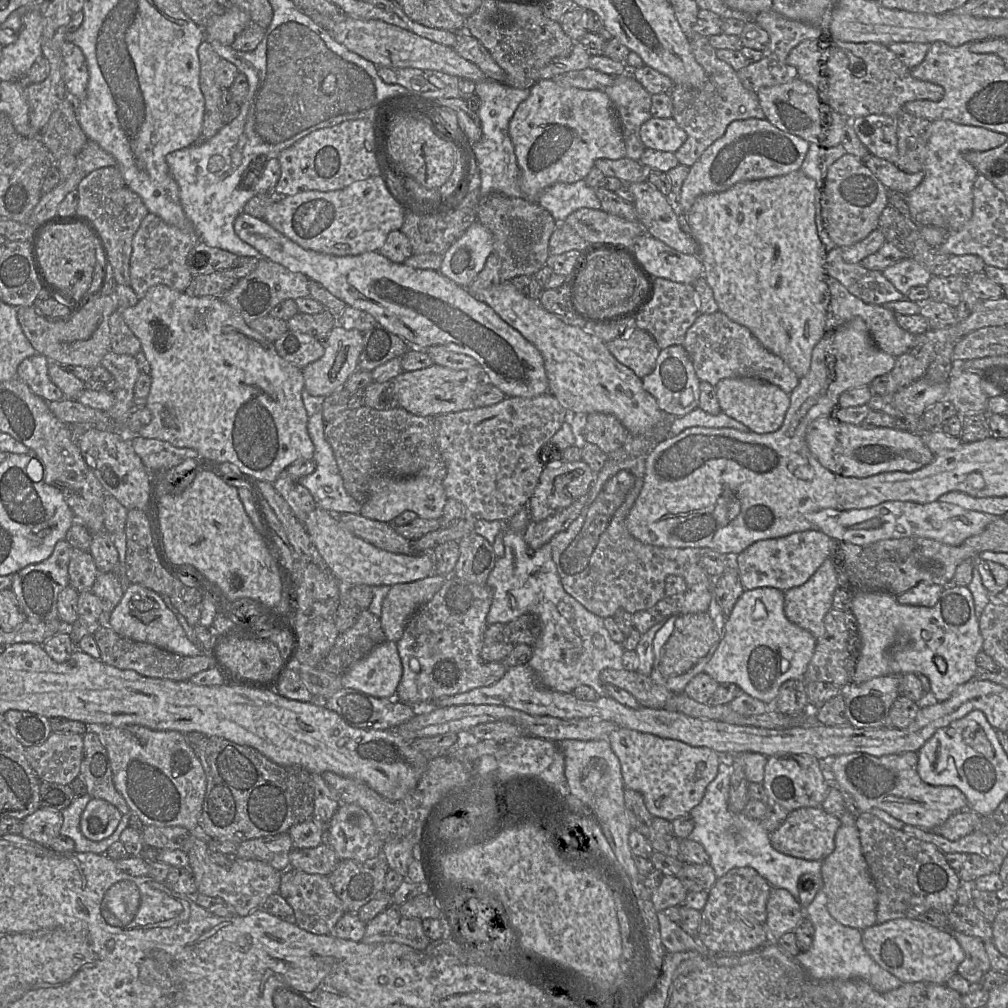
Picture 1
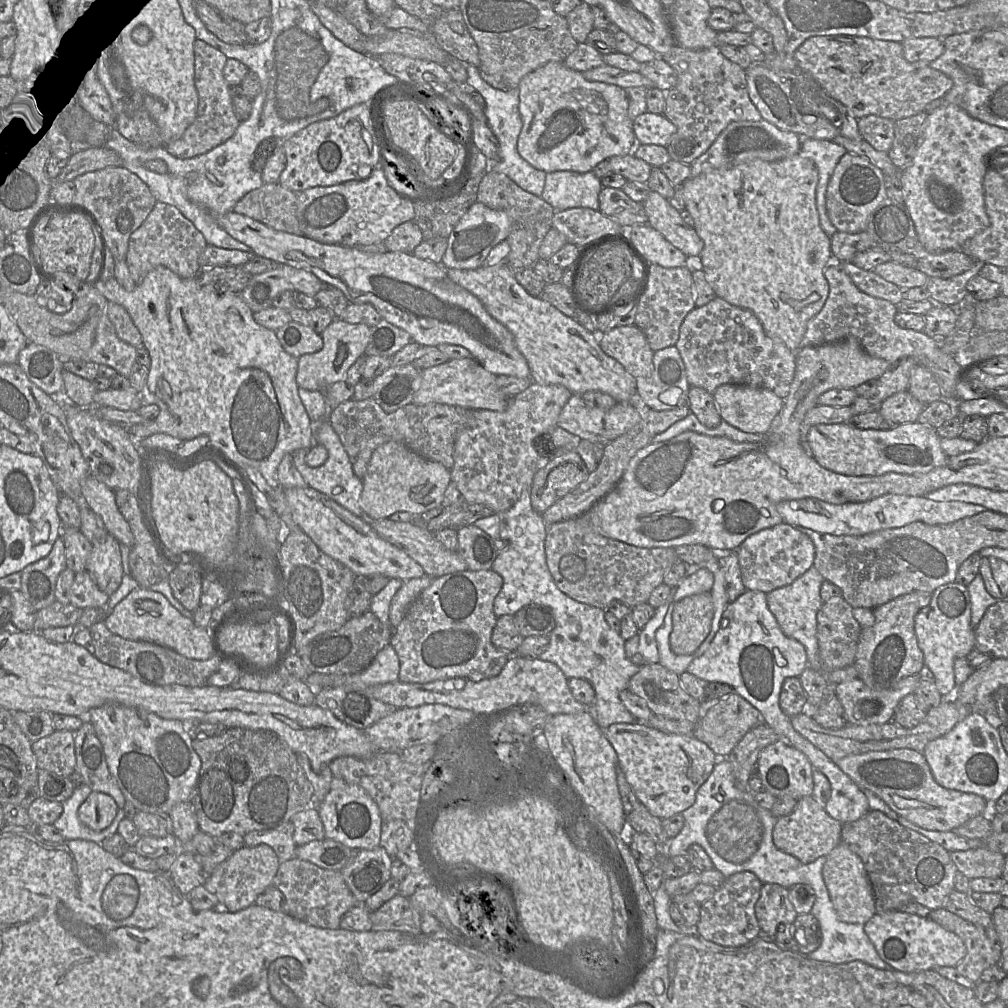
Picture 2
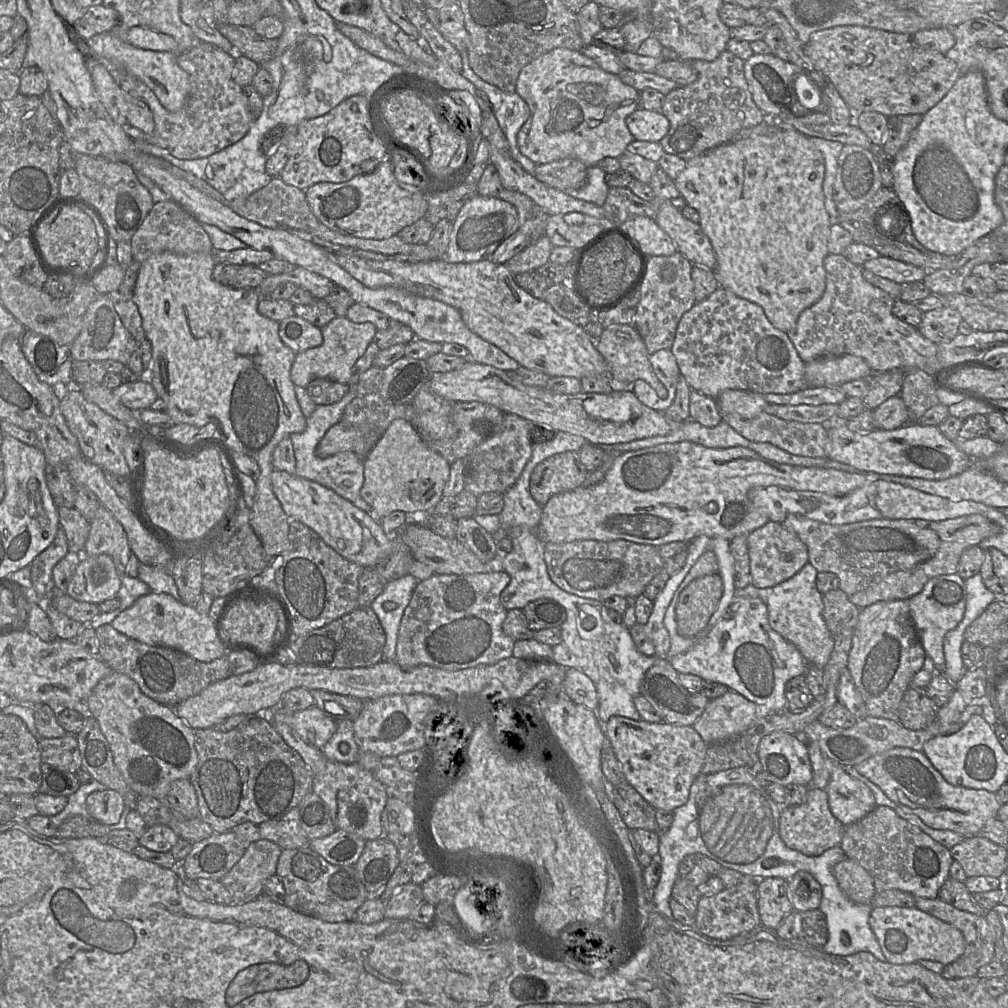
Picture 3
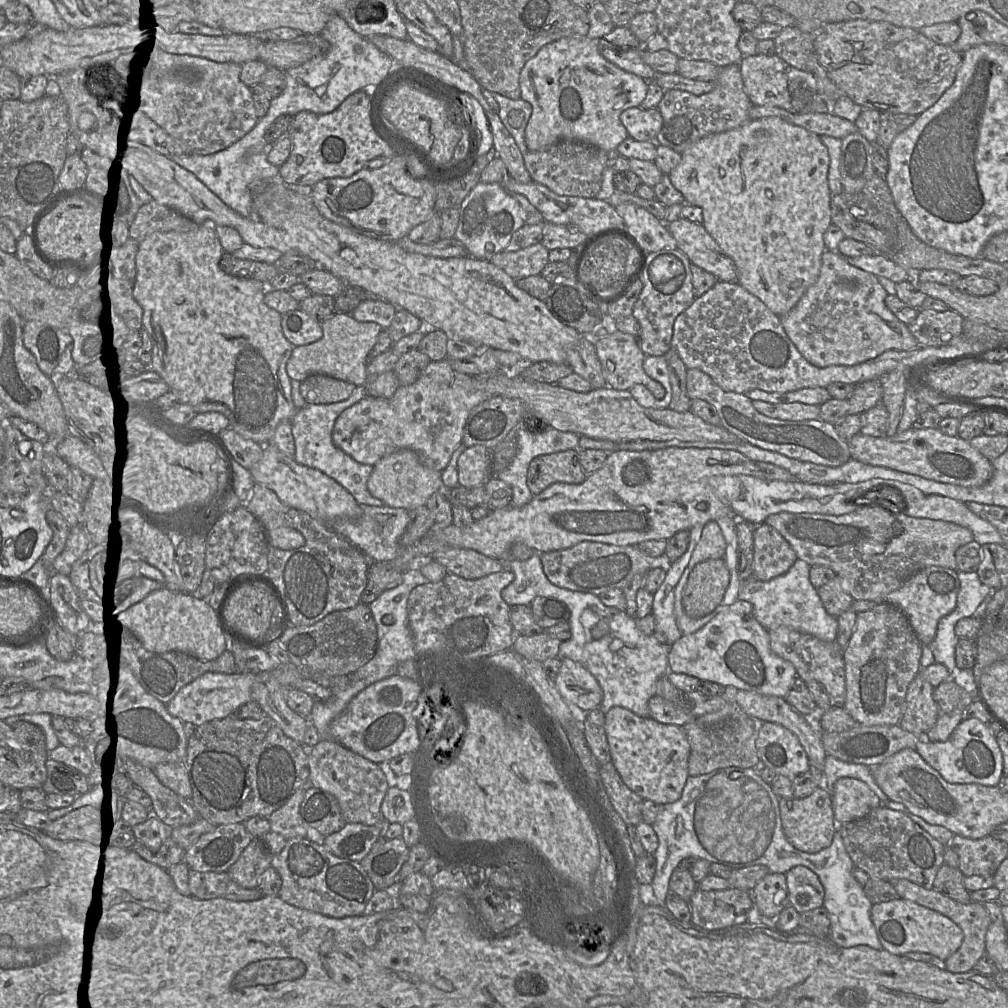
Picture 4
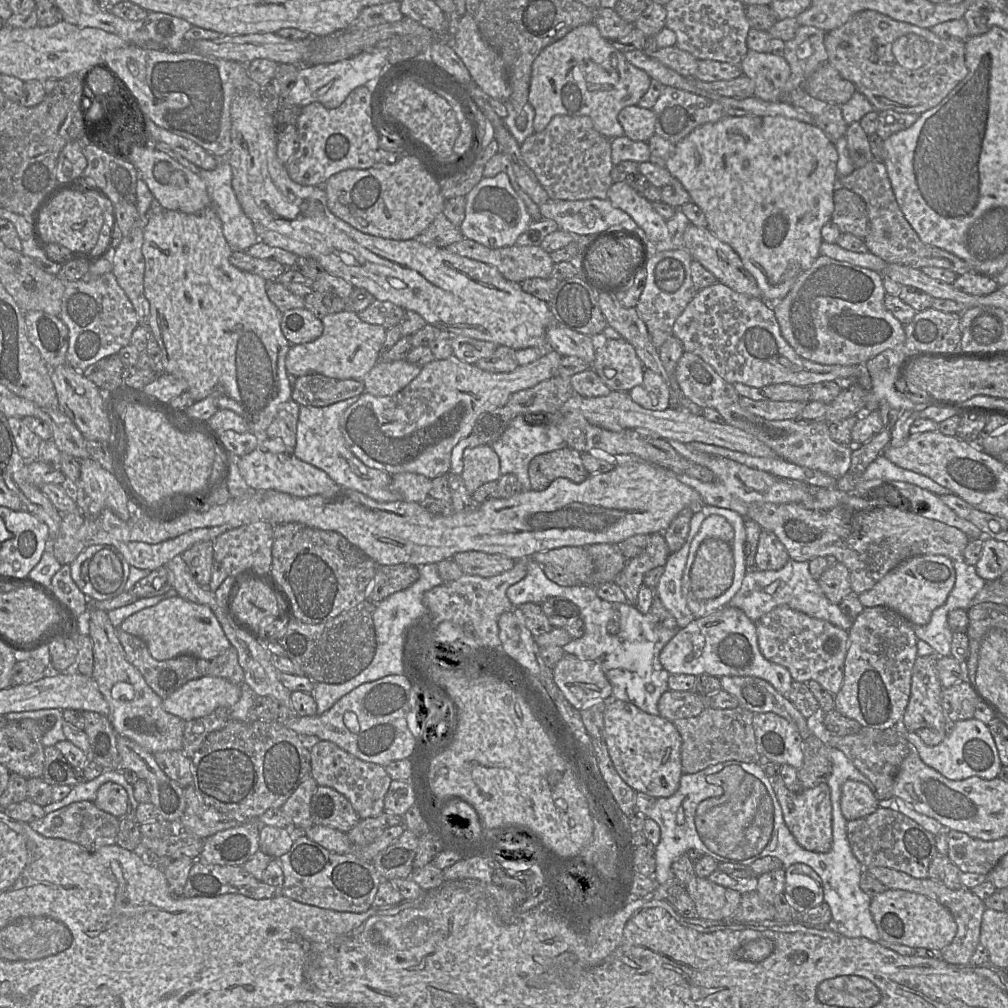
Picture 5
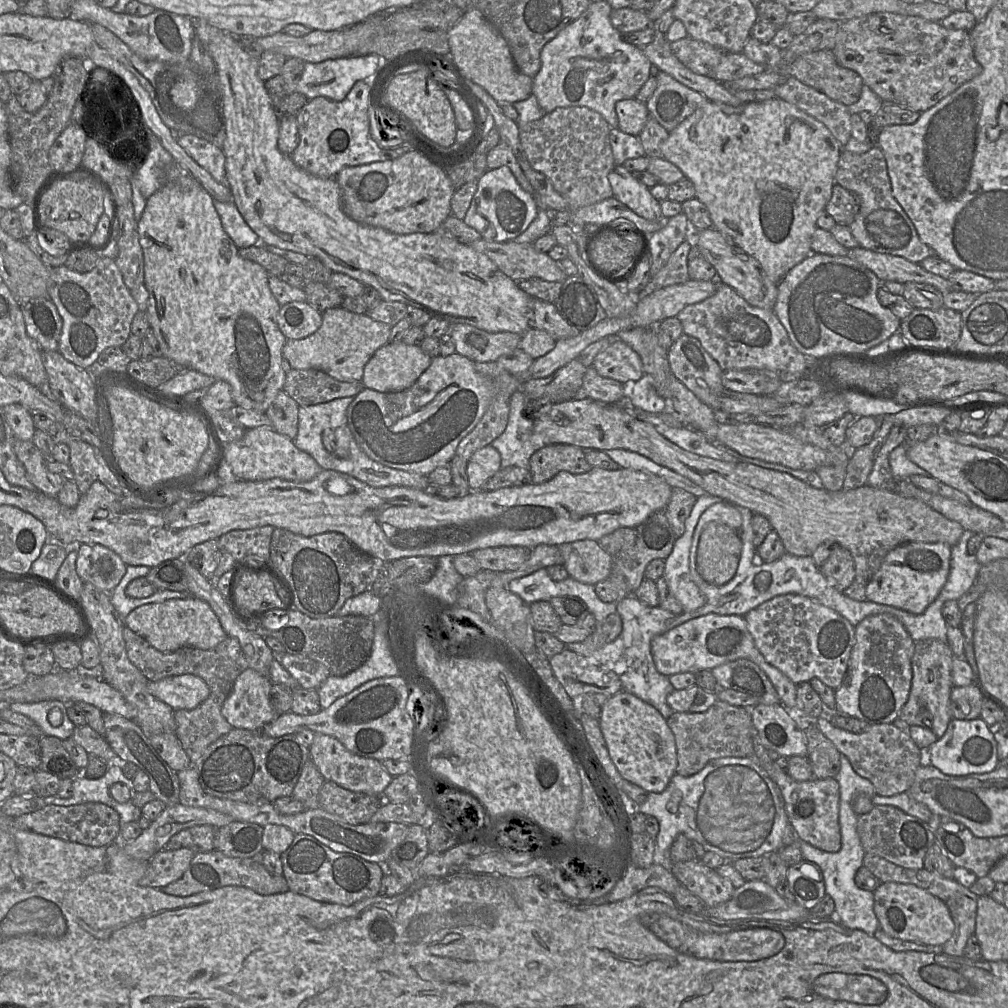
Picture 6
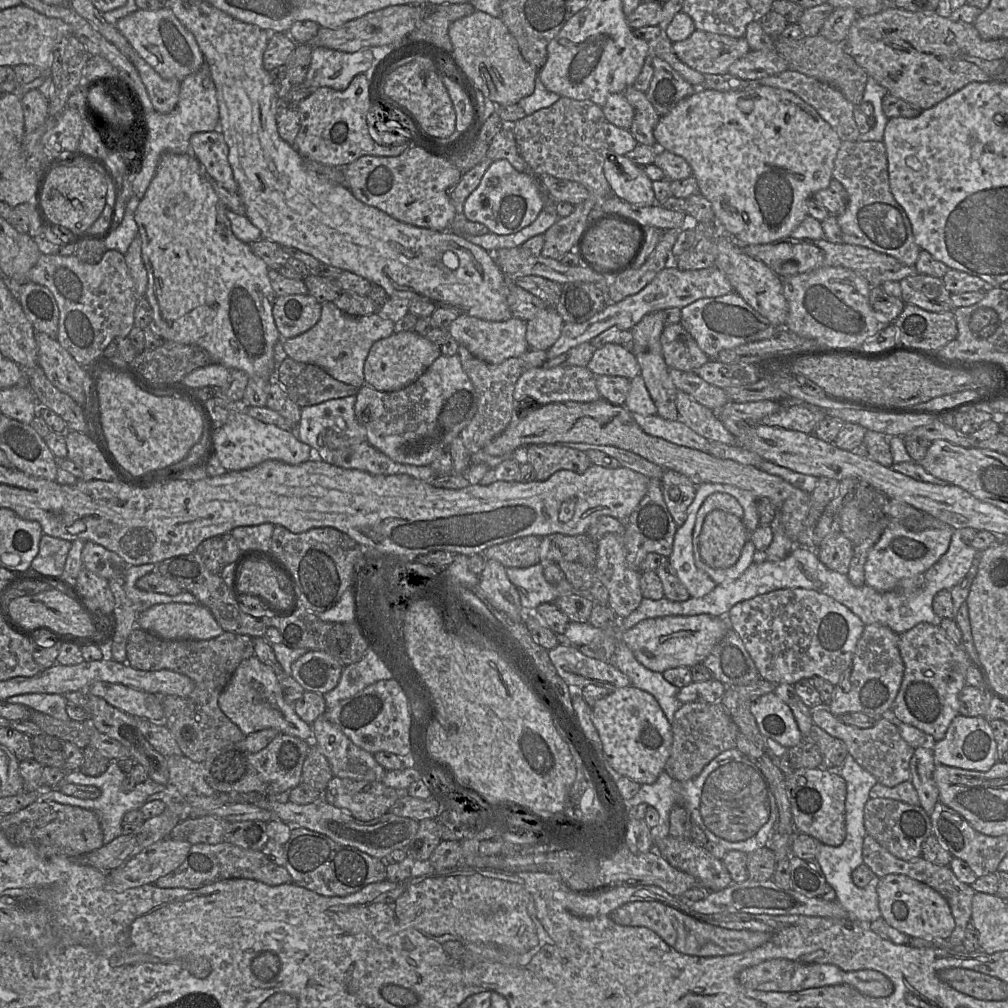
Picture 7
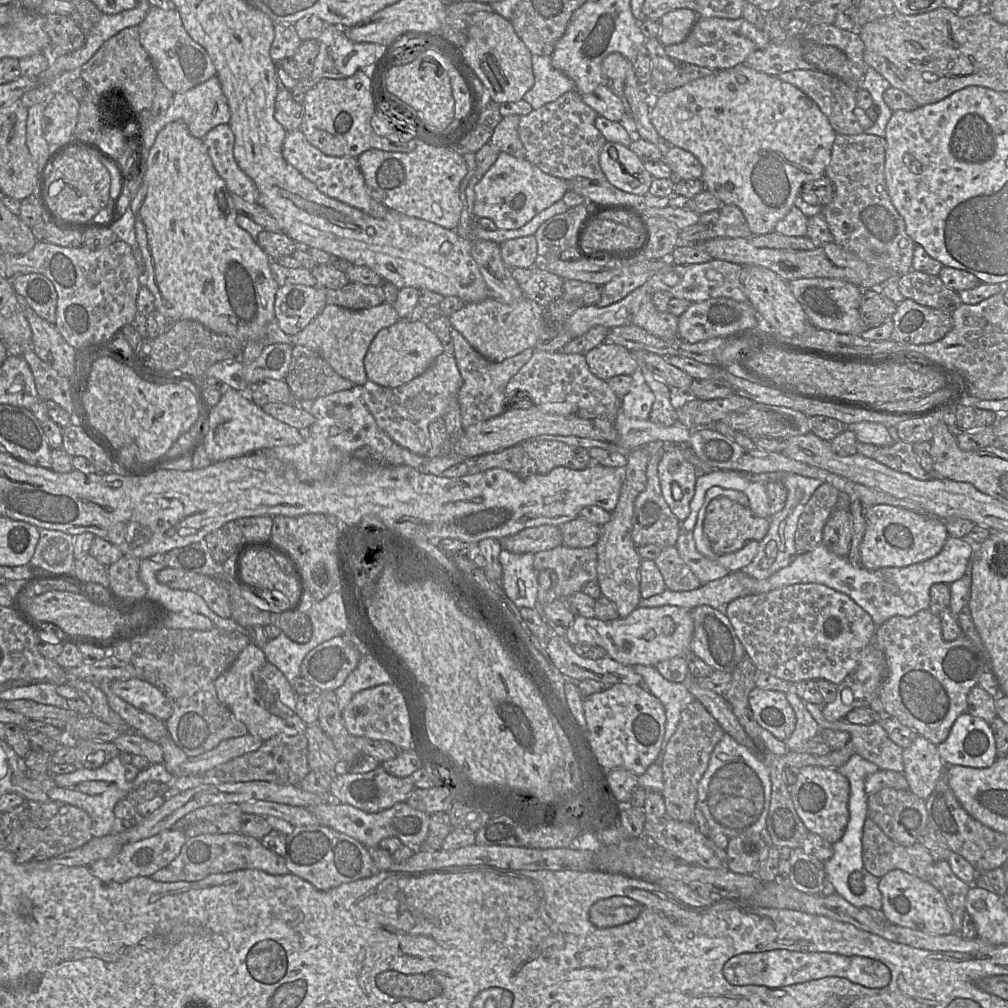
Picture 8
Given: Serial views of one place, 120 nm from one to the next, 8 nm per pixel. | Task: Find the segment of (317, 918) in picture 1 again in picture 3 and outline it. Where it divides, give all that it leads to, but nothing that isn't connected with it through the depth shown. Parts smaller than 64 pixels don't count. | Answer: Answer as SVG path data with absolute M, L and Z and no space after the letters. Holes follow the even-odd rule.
M310 846L282 850L277 863L276 875L285 889L283 900L285 906L326 922L353 920L356 911L369 898L369 893L354 866L331 864Z

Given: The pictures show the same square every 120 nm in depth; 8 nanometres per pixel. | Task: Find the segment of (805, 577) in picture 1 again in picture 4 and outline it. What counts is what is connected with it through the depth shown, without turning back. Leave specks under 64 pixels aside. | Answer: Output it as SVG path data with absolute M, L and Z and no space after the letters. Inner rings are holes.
M761 523L754 527L752 578L768 581L786 573L798 559L786 539L772 526Z

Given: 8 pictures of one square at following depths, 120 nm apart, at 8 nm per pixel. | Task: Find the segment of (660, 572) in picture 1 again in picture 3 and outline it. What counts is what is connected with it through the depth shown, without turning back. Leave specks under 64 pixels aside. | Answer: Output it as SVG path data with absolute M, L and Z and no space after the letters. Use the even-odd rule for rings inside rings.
M627 540L548 542L544 544L544 561L551 581L560 589L601 603L613 596L637 598L643 594L649 582L665 569L665 560L656 546Z

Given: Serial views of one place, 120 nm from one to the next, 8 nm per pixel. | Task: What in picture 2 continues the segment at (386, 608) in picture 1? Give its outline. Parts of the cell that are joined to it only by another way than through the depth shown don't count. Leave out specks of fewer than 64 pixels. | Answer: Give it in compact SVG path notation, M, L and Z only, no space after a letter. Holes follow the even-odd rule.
M425 574L420 578L404 581L401 588L393 596L390 604L389 622L393 630L401 623L410 605L423 590L431 585L435 578Z

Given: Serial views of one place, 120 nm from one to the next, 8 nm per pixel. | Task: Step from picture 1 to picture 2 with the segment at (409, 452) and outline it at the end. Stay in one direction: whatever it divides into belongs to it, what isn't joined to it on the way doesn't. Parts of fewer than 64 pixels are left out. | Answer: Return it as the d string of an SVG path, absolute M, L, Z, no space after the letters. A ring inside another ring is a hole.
M372 397L365 399L365 400L361 400L361 401L356 401L356 400L351 398L348 401L338 405L335 409L329 411L329 413L327 415L327 420L331 424L332 428L334 429L336 434L338 435L343 447L345 448L345 450L349 456L350 462L352 464L353 471L354 471L355 475L363 480L363 478L367 472L368 464L370 462L370 459L371 459L371 456L372 456L374 450L376 448L378 448L380 445L382 445L386 442L389 442L389 441L396 441L396 442L403 443L404 445L406 445L410 450L412 450L416 454L418 454L418 455L420 455L423 458L426 458L428 460L441 463L443 466L445 466L448 470L451 471L451 469L454 466L453 452L454 452L455 440L458 437L458 435L460 434L460 432L466 427L466 413L467 413L468 409L478 409L478 408L463 408L463 407L459 407L459 406L453 406L453 405L447 405L447 404L441 404L441 403L430 403L430 404L425 404L425 405L416 405L414 403L410 403L408 405L405 405L404 407L397 409L396 411L394 411L392 413L388 413L388 412L385 412L375 402L375 400Z

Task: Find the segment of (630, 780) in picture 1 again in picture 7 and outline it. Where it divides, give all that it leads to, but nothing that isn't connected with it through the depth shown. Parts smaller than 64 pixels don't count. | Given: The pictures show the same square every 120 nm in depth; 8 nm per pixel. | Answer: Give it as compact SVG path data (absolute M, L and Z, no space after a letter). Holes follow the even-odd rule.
M632 685L611 691L592 707L592 721L610 766L639 784L653 784L665 770L673 732L659 703L650 693Z

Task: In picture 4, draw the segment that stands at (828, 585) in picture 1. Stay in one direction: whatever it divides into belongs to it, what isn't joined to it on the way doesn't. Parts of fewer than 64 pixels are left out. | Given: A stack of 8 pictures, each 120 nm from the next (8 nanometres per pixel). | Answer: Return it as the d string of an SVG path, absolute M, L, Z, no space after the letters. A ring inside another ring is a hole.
M797 559L786 573L771 580L760 581L751 578L748 581L743 581L738 599L752 604L756 620L766 630L786 626L824 641L835 641L838 620L825 610L817 589L810 582L809 570L809 564Z

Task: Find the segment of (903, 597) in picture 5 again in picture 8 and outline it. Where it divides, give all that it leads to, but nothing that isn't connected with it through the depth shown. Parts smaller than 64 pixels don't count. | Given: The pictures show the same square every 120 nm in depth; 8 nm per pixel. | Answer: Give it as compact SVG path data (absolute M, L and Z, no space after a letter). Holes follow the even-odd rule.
M892 505L867 507L865 518L866 530L860 554L861 564L868 570L906 567L933 558L942 550L949 536L944 521Z

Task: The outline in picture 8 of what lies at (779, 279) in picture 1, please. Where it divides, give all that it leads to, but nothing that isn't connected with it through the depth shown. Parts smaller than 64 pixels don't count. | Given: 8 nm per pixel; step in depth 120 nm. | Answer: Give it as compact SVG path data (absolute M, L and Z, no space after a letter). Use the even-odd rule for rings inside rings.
M744 64L719 70L713 75L696 79L686 85L654 97L651 101L650 120L657 133L665 142L682 148L697 157L703 166L701 180L705 189L717 197L721 204L733 204L739 207L753 235L764 235L774 232L777 222L783 219L790 209L795 206L795 200L801 194L803 184L825 175L825 169L830 162L832 146L837 135L825 114L804 92L794 85L780 80L778 76L758 72Z

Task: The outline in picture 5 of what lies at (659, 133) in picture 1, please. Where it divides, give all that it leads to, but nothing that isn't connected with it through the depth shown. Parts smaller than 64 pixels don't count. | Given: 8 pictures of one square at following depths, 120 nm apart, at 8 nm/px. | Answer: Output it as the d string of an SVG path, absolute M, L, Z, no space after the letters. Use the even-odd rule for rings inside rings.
M636 105L623 108L618 120L624 129L624 136L633 141L647 142L655 134L656 115L652 109Z

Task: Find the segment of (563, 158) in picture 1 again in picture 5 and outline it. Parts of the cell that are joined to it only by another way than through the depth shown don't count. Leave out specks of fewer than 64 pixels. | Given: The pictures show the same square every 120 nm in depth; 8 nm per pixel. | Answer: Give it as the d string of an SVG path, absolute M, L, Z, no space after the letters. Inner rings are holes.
M594 23L580 25L560 40L545 47L532 64L528 102L535 110L534 131L544 130L556 115L589 116L595 129L605 137L613 139L623 136L624 129L618 120L618 114L623 108L639 102L647 92L650 81L650 76L644 70L628 62L623 52L602 37Z

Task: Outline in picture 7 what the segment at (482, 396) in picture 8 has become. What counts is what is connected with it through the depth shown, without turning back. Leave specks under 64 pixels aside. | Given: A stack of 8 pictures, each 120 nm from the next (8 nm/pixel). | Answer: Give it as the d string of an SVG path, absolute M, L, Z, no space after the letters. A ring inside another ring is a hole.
M463 345L458 347L458 355L477 394L477 412L460 433L464 446L472 455L481 451L511 423L514 411L513 393L519 377L524 372L524 363L520 357L512 357L501 364L490 364L472 355Z

